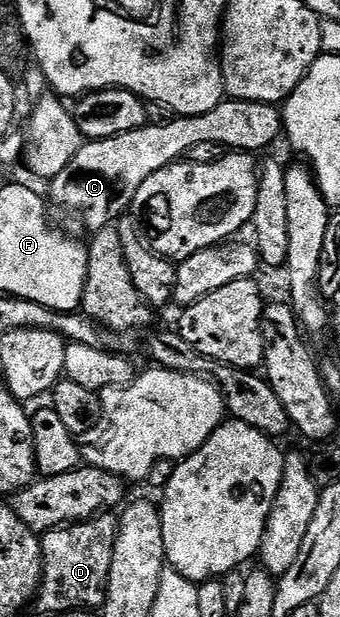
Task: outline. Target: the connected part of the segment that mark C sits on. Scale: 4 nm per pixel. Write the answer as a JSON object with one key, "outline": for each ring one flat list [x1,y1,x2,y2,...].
{"outline":[[224,99,212,107,212,111,200,115,175,115,163,125,147,123,136,131,112,135,112,139,86,141,72,163,49,182,48,197,60,208,79,213,90,231,105,229,113,226,131,208,136,191,144,187,144,179,185,158,192,147,200,143,220,143,227,150,254,155,257,149,268,148,283,133,282,110,278,105]]}

